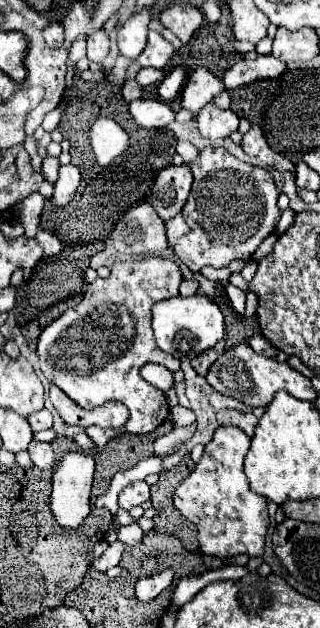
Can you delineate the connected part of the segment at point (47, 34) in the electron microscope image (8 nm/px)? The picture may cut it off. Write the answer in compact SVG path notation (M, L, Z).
M57 21L49 23L49 27L43 31L43 37L45 37L45 41L47 41L49 47L59 49L63 45L63 25L57 23Z

